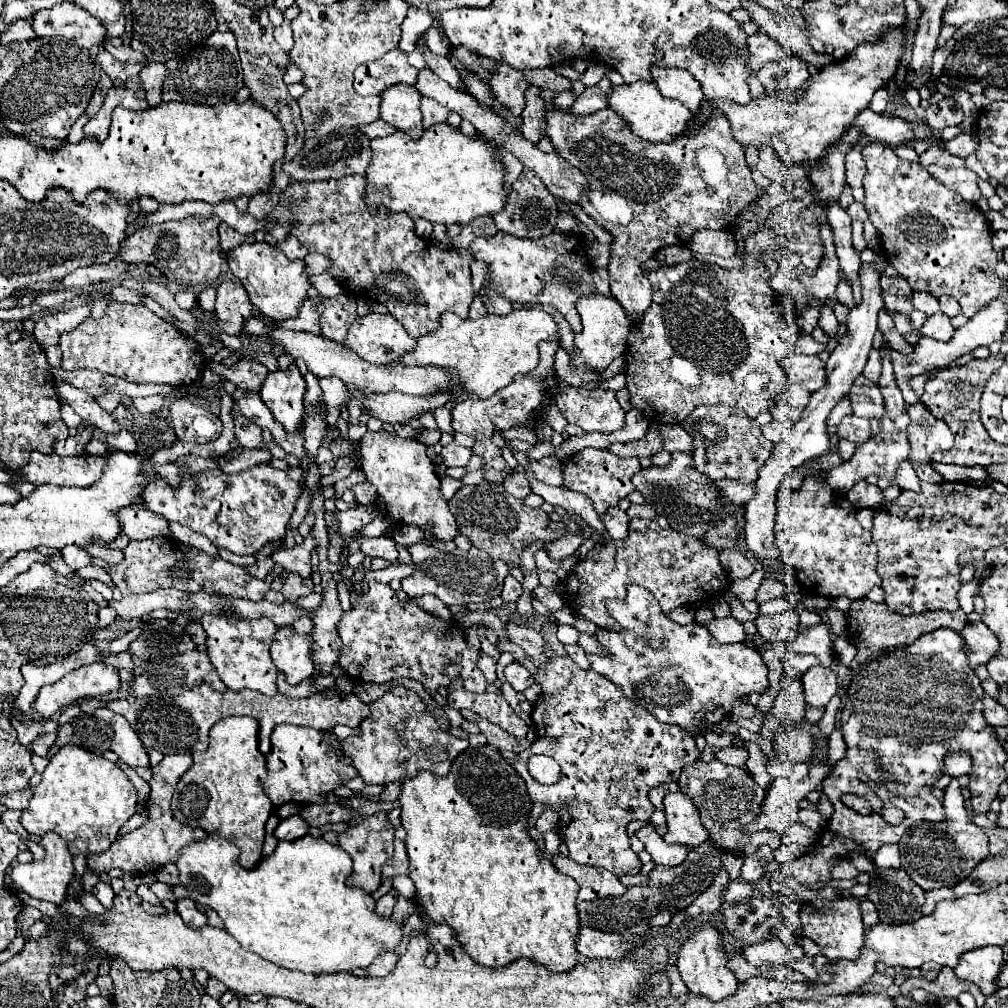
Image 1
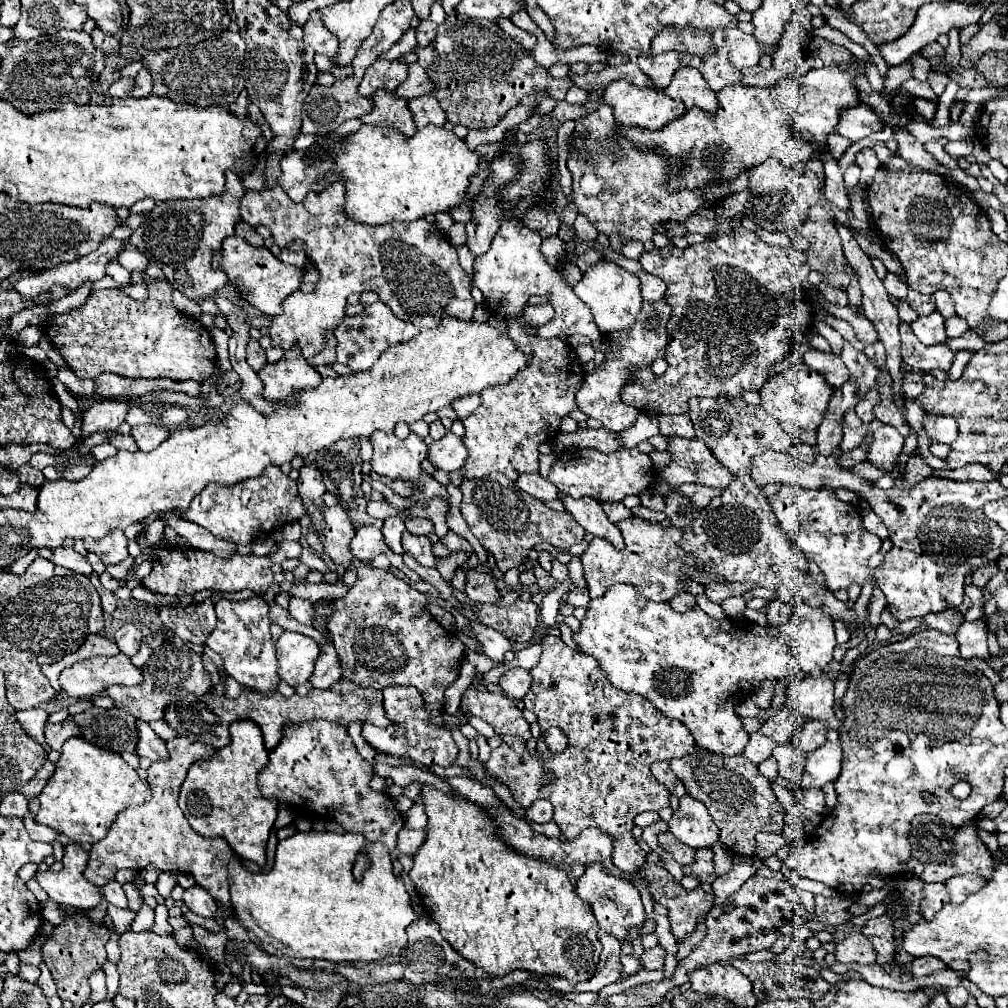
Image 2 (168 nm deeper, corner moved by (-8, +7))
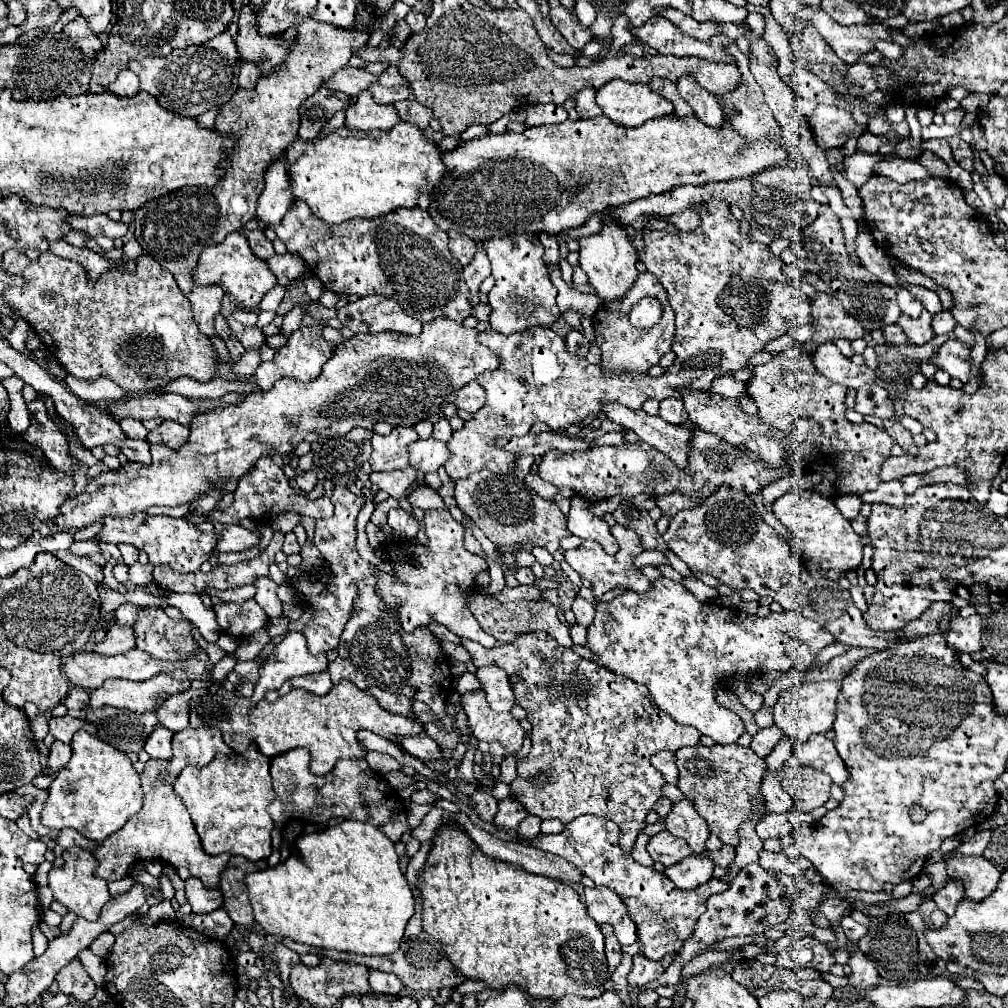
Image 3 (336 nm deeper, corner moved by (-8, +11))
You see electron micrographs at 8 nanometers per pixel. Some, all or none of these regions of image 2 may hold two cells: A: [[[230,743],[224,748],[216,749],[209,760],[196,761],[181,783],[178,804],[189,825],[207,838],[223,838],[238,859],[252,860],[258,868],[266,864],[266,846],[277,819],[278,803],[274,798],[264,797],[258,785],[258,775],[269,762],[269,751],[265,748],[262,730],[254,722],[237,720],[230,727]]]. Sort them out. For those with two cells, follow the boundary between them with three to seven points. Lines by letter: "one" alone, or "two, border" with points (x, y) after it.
A: one

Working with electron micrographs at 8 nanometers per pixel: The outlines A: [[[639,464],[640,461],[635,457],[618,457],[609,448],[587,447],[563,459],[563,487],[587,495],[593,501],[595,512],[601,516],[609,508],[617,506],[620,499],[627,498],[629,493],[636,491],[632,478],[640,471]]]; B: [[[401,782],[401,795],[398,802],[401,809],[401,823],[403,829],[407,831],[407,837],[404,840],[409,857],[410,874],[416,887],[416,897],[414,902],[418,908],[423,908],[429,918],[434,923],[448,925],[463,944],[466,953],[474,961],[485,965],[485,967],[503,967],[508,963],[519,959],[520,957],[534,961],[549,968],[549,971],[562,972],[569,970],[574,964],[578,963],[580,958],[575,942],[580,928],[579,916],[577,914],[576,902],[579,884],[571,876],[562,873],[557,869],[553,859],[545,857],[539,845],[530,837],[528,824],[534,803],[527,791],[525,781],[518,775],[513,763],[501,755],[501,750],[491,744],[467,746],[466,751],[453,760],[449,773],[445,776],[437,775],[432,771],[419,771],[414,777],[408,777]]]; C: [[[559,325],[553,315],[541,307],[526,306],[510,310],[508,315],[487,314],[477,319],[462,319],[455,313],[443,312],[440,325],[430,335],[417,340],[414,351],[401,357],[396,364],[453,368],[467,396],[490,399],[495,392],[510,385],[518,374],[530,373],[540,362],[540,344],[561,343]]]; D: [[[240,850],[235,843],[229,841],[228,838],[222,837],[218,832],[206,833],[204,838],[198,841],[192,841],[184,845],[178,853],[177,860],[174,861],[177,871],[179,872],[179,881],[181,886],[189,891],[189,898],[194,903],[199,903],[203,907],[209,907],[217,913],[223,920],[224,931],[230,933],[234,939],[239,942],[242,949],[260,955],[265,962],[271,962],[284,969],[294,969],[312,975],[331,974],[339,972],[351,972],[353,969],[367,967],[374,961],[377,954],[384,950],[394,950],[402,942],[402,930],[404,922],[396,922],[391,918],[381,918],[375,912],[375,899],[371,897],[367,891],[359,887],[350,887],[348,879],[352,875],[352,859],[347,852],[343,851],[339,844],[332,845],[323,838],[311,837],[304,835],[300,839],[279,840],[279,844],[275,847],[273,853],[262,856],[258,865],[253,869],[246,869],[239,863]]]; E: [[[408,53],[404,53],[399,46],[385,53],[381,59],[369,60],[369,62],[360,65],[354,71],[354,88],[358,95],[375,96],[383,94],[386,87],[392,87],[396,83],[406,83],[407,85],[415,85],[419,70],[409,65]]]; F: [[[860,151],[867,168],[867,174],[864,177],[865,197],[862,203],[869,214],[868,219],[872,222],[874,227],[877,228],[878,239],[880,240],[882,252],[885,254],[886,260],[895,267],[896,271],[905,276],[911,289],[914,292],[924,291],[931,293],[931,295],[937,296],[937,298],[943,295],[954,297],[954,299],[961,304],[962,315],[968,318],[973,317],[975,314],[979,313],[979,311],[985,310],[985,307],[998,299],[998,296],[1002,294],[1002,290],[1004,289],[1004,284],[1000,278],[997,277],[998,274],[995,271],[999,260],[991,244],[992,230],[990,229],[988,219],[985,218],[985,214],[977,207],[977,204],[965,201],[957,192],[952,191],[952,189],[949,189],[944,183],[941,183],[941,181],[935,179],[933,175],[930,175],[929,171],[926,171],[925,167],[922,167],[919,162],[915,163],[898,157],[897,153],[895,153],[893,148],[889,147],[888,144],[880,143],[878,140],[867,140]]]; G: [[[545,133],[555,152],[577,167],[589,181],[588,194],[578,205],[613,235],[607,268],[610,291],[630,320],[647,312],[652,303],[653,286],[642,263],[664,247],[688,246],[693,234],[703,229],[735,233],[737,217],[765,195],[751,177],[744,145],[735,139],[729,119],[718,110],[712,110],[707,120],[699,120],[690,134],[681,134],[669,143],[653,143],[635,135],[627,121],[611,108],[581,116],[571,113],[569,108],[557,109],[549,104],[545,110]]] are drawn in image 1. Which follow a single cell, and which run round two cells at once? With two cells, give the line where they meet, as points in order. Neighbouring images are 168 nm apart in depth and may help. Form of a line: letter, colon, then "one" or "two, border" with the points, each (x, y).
A: one
B: one
C: one
D: one
E: one
F: one
G: one

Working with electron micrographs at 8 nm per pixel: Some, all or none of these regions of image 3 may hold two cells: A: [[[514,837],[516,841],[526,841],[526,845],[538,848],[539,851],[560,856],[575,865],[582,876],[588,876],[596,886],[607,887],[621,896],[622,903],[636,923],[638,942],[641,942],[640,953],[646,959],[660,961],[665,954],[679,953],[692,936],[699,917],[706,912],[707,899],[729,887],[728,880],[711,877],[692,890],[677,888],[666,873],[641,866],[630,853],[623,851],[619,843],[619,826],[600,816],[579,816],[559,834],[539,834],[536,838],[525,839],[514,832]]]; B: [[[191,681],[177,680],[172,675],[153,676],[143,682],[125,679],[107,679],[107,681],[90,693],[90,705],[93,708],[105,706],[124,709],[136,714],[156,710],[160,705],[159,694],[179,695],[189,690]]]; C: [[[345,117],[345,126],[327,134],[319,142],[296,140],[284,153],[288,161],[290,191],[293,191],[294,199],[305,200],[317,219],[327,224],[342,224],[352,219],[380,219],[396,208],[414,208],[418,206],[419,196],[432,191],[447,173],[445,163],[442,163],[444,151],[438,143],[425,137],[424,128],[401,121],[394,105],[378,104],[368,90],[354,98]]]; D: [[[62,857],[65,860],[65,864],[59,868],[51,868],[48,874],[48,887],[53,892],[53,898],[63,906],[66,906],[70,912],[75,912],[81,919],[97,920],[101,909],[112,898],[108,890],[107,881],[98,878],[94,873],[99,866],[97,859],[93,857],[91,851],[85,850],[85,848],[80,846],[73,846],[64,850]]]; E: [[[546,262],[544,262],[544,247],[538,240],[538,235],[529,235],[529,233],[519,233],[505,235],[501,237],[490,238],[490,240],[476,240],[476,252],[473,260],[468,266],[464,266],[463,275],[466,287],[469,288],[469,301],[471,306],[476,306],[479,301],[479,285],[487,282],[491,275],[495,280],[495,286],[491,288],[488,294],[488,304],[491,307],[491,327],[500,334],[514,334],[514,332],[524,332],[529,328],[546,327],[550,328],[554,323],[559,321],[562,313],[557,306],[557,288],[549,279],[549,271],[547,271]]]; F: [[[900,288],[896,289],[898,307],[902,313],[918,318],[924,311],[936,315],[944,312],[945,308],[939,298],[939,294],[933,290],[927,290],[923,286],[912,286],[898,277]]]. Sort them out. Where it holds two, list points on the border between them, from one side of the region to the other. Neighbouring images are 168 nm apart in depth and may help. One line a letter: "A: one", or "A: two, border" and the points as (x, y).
A: one
B: one
C: two, border (402, 121), (399, 121), (388, 130), (364, 130), (345, 126)
D: one
E: two, border (484, 241), (484, 251), (489, 261), (490, 274)
F: two, border (900, 287), (905, 287), (921, 304), (924, 310)

